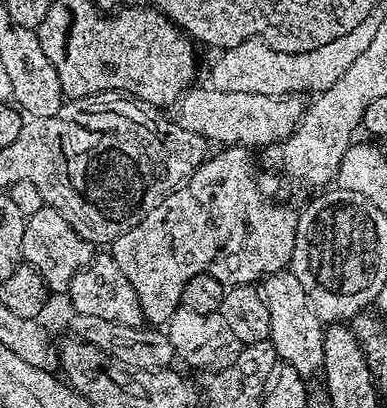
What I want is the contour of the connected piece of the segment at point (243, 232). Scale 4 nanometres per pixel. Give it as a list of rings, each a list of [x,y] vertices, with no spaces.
[[[230,145],[217,152],[221,153],[215,154],[214,157],[212,154],[208,159],[202,161],[201,166],[194,171],[184,184],[178,186],[173,193],[169,193],[157,207],[148,211],[146,217],[137,226],[131,227],[131,231],[119,235],[111,244],[111,253],[113,257],[119,259],[123,274],[131,281],[131,286],[135,289],[139,303],[142,305],[144,320],[150,326],[161,327],[169,322],[173,312],[180,306],[181,292],[187,283],[187,279],[195,279],[195,275],[206,273],[222,281],[226,287],[232,287],[234,285],[253,285],[254,283],[260,282],[268,274],[279,273],[290,268],[293,260],[293,252],[295,251],[295,231],[297,230],[298,210],[296,208],[294,210],[288,209],[285,205],[276,205],[261,190],[261,185],[257,182],[257,169],[253,166],[252,155],[249,154],[252,152],[248,148],[239,145]]]

